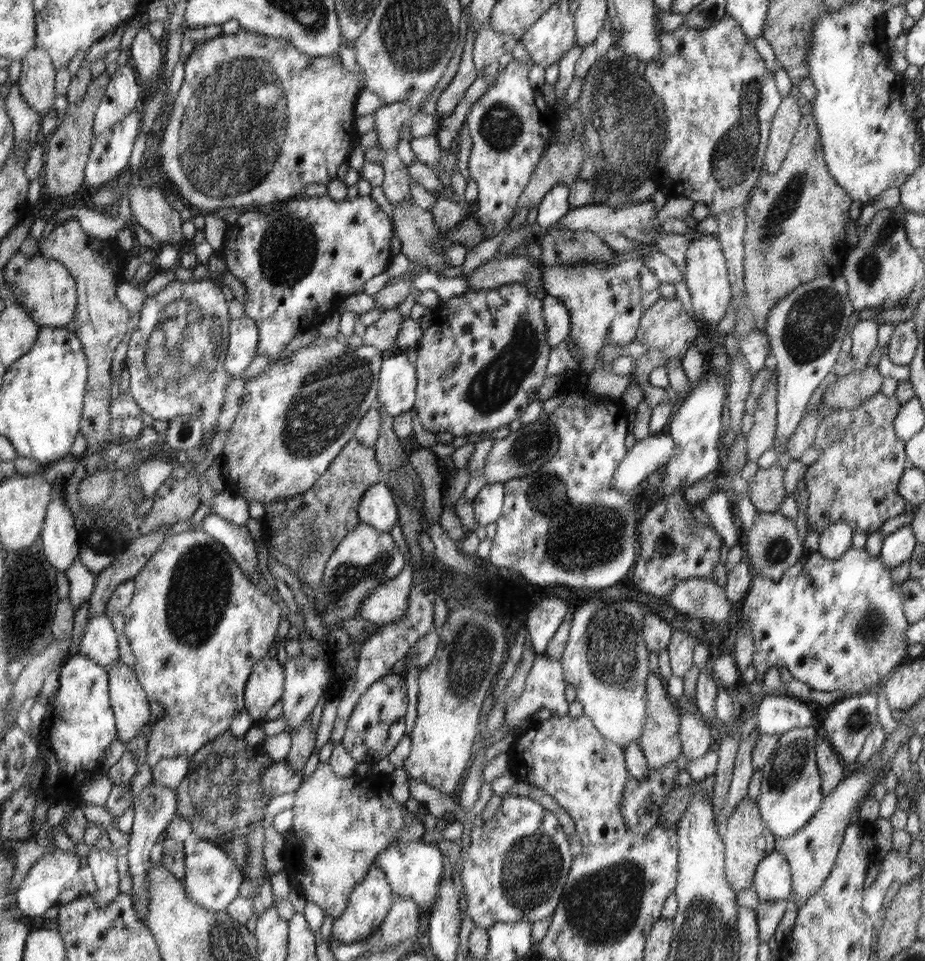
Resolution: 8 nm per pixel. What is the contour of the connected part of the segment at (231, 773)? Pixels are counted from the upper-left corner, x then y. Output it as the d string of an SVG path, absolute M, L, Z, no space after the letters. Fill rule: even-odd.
M228 730L204 744L198 752L190 757L190 763L191 768L187 778L175 790L178 793L178 814L191 824L196 836L202 840L211 840L214 844L224 847L246 878L246 858L249 858L247 832L257 818L268 819L265 816L265 809L269 800L263 799L261 795L261 776L272 765L272 759L264 751L261 751L260 744L251 747L245 740L236 738L236 734Z

